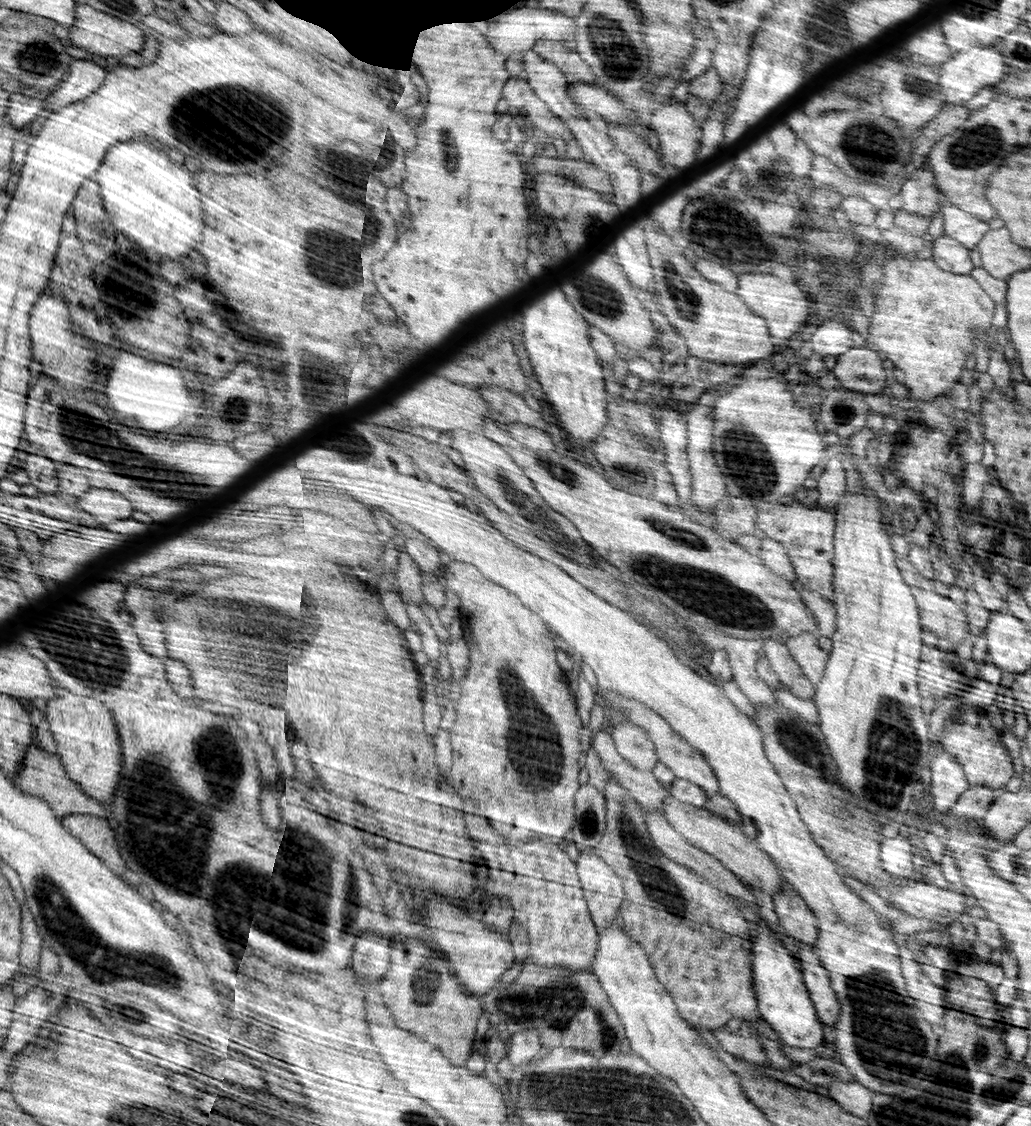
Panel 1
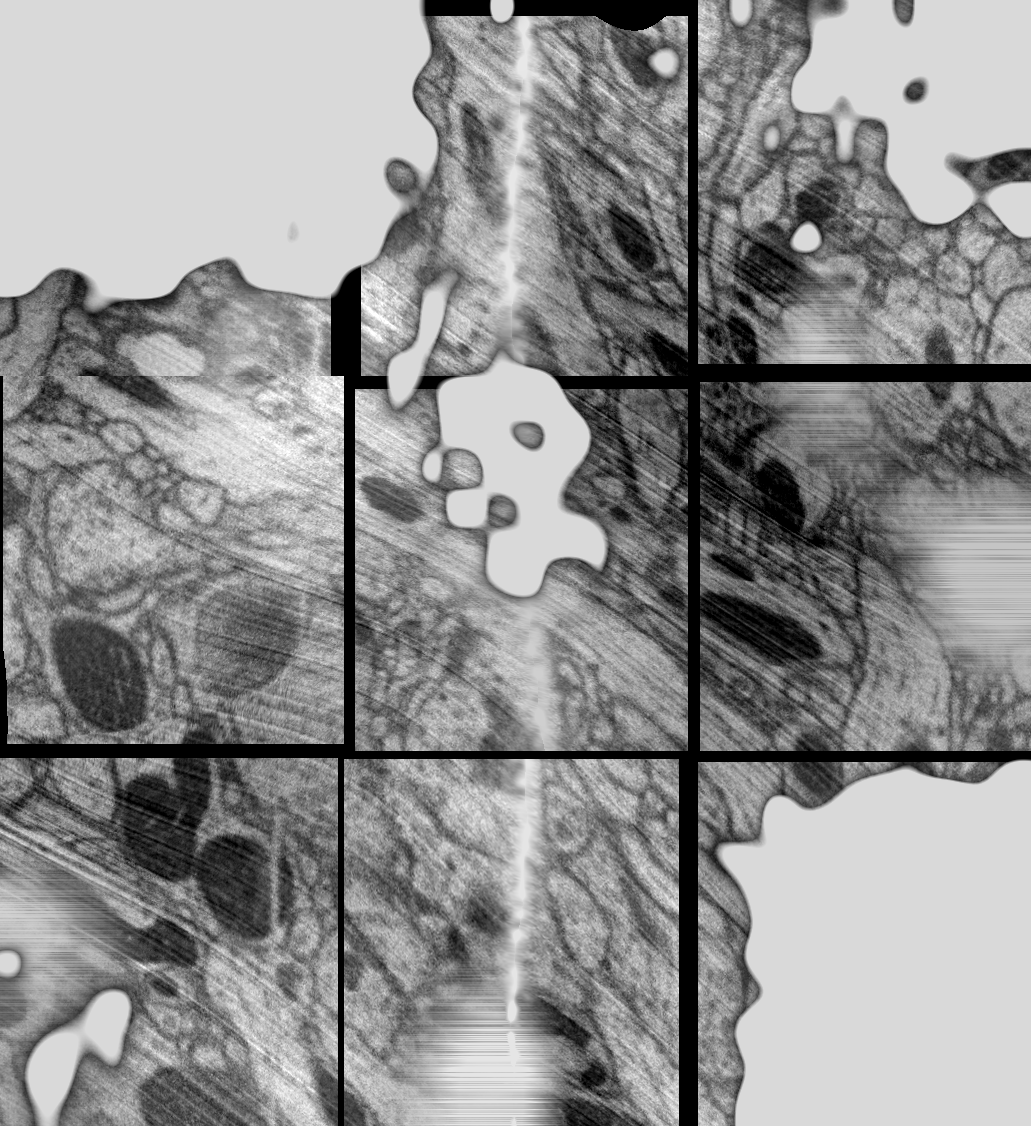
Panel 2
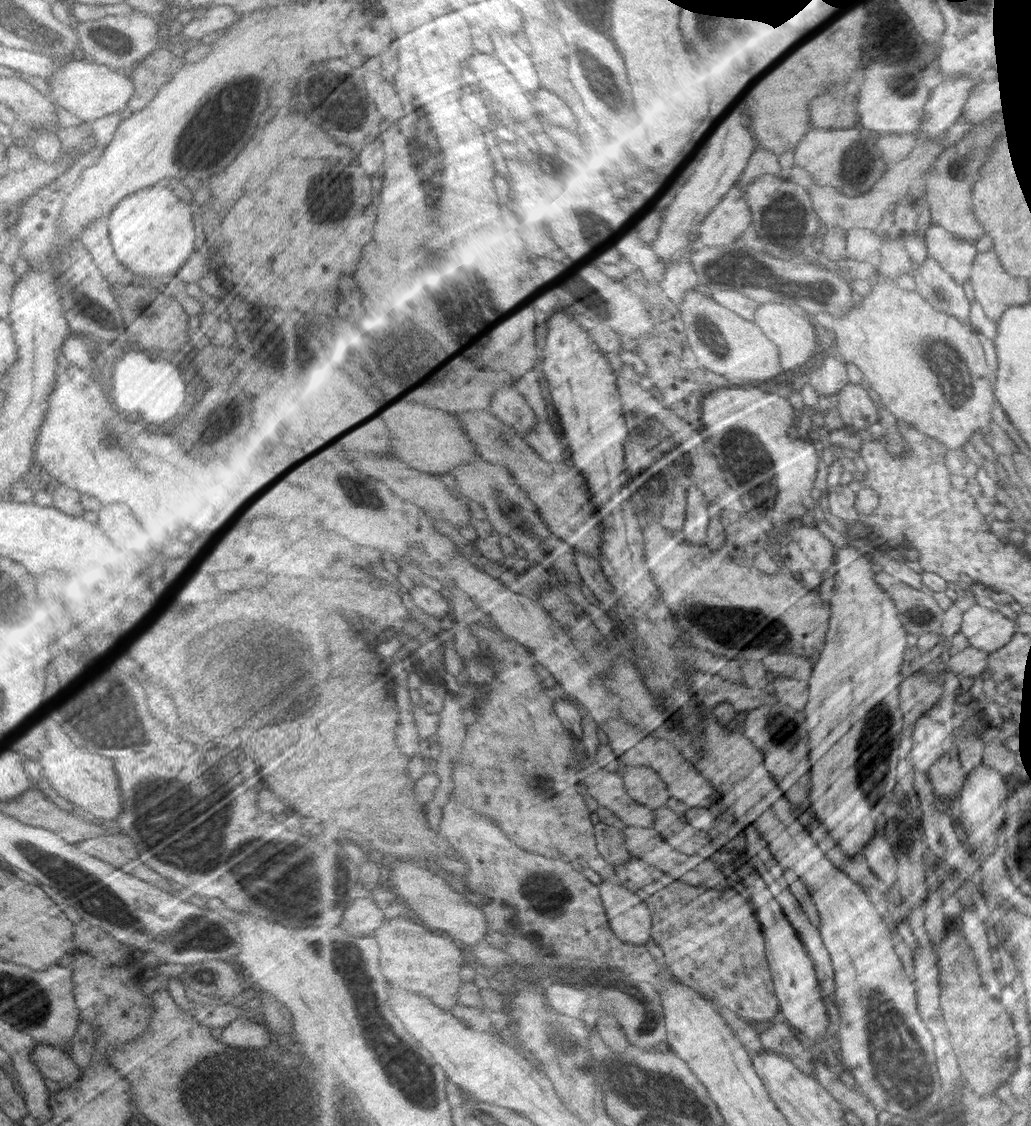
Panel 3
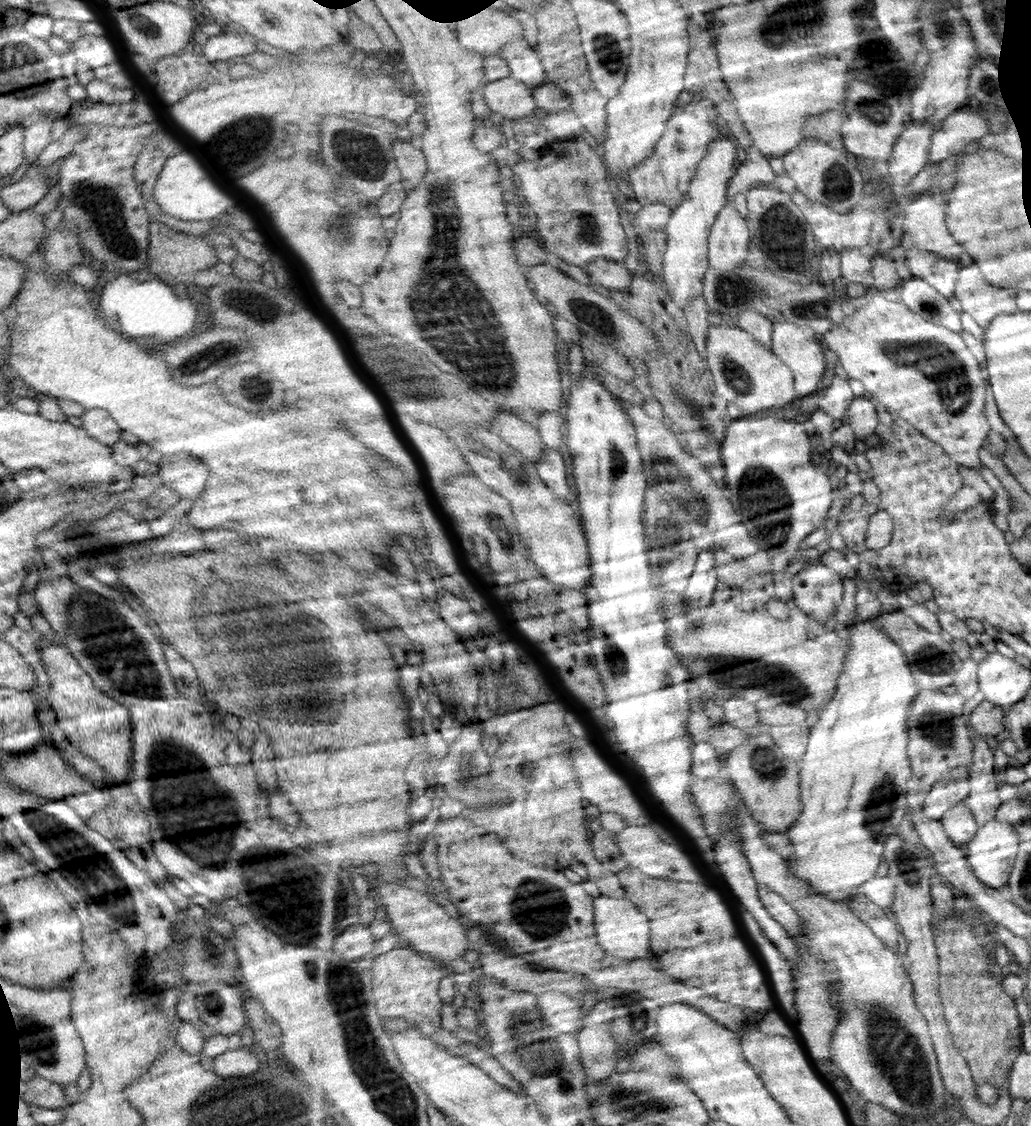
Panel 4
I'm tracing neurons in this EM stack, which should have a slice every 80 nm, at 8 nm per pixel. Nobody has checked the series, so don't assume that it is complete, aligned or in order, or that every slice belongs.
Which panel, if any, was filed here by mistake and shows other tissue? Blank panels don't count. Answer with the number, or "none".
none

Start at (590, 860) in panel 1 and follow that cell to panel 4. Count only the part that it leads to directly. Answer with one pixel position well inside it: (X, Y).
(623, 929)

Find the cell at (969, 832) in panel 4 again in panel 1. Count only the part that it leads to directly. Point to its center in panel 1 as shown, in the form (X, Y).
(974, 804)

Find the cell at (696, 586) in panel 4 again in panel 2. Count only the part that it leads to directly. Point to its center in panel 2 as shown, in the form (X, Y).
(737, 517)

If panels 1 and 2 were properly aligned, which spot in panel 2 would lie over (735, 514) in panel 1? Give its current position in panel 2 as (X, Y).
(773, 546)

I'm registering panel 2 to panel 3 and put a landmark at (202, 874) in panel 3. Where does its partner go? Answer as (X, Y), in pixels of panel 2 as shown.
(175, 877)

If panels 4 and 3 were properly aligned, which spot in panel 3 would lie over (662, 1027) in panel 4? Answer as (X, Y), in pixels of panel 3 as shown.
(675, 1023)

